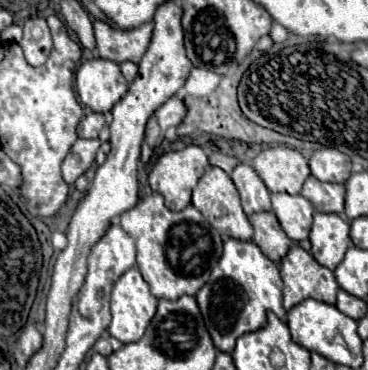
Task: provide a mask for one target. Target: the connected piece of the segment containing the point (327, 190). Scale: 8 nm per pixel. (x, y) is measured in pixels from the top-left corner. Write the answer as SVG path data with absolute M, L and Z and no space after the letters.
M310 176L302 186L302 196L312 202L318 212L334 212L344 214L344 184L320 182Z

